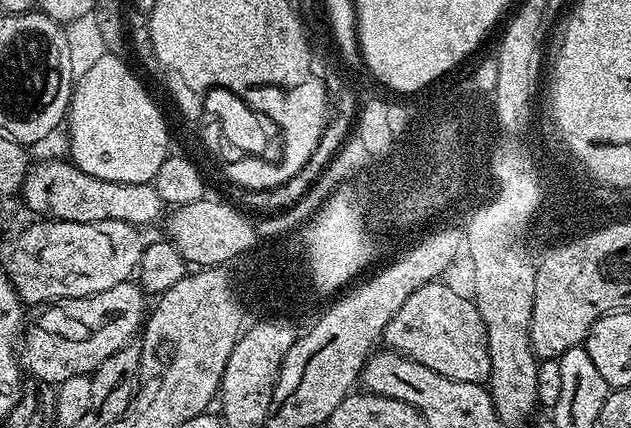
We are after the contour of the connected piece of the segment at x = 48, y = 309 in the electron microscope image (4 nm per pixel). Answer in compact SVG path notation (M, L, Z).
M126 279L105 292L49 302L39 310L33 311L36 313L27 317L22 333L22 347L18 352L27 375L53 386L66 382L66 378L91 376L98 366L102 366L102 362L106 362L106 358L110 358L110 354L116 354L118 350L129 347L137 339L146 319L144 299L146 293L139 283Z

